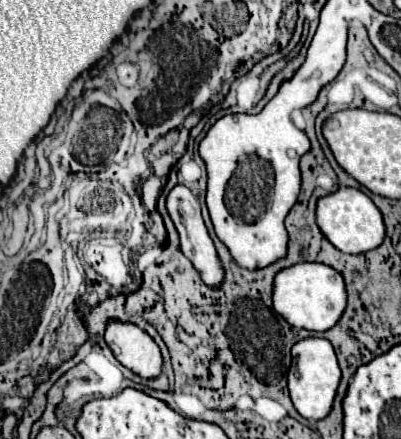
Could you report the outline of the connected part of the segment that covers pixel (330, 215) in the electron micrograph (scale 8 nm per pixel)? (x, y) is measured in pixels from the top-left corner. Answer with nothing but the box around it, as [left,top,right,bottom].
[316,185,384,253]

